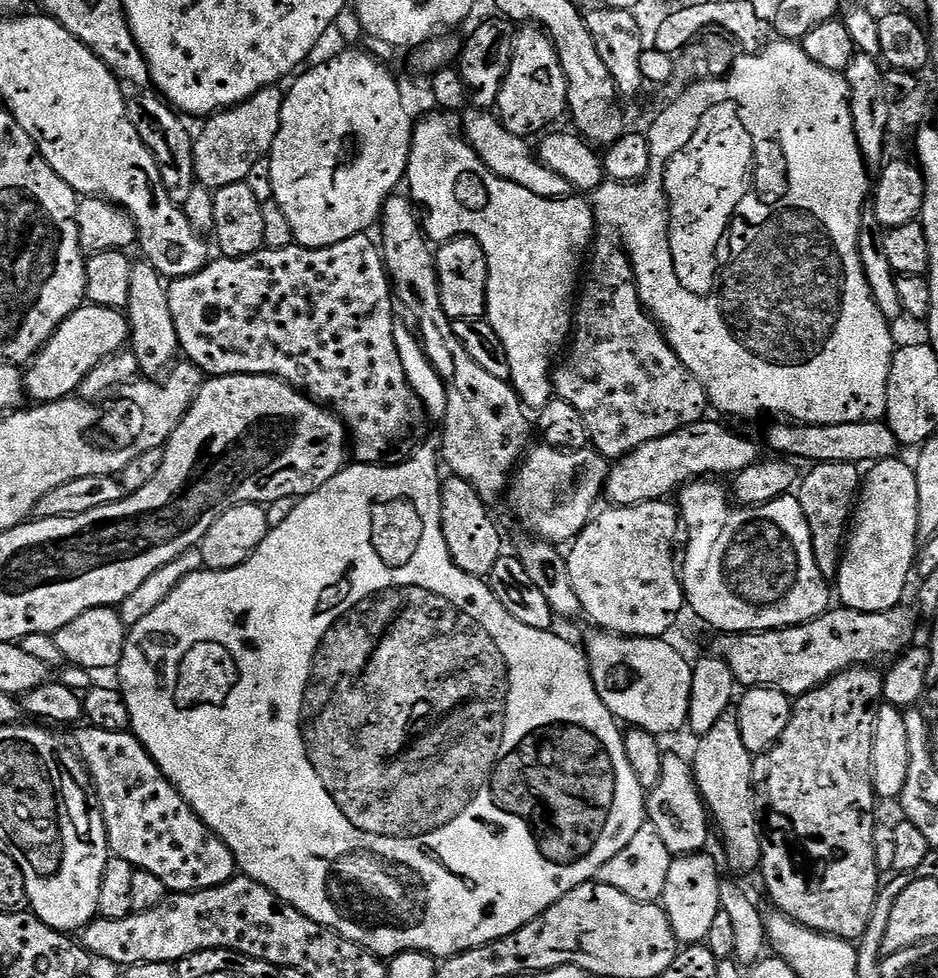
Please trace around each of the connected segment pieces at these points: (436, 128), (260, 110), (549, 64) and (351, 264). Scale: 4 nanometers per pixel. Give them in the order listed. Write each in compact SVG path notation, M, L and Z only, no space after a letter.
M436 116L413 127L406 188L408 184L412 191L411 199L419 207L420 204L424 207L422 231L429 241L443 242L456 236L472 236L482 246L488 259L487 322L494 326L494 334L502 338L502 346L506 346L506 358L510 362L512 375L510 383L520 395L521 404L525 409L539 410L546 407L554 396L550 375L554 368L552 356L561 355L572 335L574 297L578 292L578 277L582 272L580 259L583 258L584 251L586 256L593 243L592 231L598 228L598 221L591 203L579 195L569 194L561 199L551 200L530 194L530 190L506 178L498 178L485 164L480 163L475 150L453 128Z
M273 86L258 90L244 104L235 104L203 121L204 129L195 133L192 141L194 174L199 187L215 190L222 186L245 183L254 162L265 159L274 146L274 138L282 122L282 106L286 92Z
M524 26L515 33L512 41L512 61L496 99L498 119L510 134L521 138L535 137L552 124L568 107L568 83L556 53L556 47L539 27Z
M361 234L325 248L301 248L299 244L293 242L288 248L263 247L259 252L242 258L213 259L205 264L202 271L189 276L177 276L168 284L170 314L174 314L174 330L178 330L180 350L186 357L187 363L200 369L209 377L237 376L238 374L277 376L279 380L285 380L296 391L305 393L309 400L315 400L316 403L335 412L344 421L345 429L350 433L350 456L355 463L401 464L405 458L411 457L417 451L422 440L422 433L420 434L422 412L414 399L410 382L407 381L394 344L394 326L397 320L397 317L392 314L394 289L377 241L373 237L371 240L370 237L371 235Z

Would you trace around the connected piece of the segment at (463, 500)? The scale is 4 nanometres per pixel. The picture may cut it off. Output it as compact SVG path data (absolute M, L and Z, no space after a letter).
M449 475L440 485L440 525L450 558L466 574L487 578L502 555L500 532L488 513L489 505L462 478Z

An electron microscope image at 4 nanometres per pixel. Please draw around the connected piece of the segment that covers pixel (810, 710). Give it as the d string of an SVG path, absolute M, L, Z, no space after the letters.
M872 666L847 668L836 676L831 676L825 684L819 684L805 696L795 697L792 717L782 734L782 738L767 752L761 752L752 762L752 803L756 806L756 822L760 825L760 866L759 875L764 875L764 888L768 896L777 904L779 911L788 919L812 928L823 936L836 936L840 940L856 942L868 929L876 897L882 887L882 873L876 868L874 858L874 830L878 823L875 816L878 797L872 789L872 735L876 725L876 709L884 695L884 681L881 673Z

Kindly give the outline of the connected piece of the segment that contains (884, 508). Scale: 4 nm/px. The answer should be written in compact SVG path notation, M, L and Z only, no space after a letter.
M900 458L873 463L863 477L840 568L834 577L834 592L839 603L855 612L892 612L904 596L908 576L910 580L914 572L918 555L917 530L915 467L911 463L903 464Z

